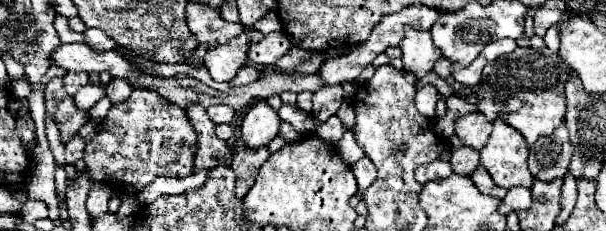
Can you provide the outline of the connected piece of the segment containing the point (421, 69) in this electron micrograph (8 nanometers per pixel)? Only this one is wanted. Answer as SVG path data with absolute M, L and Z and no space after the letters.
M405 28L405 36L401 40L403 50L403 66L407 72L413 72L417 78L423 78L433 70L433 64L441 58L441 52L433 46L429 32L419 32L413 28Z

